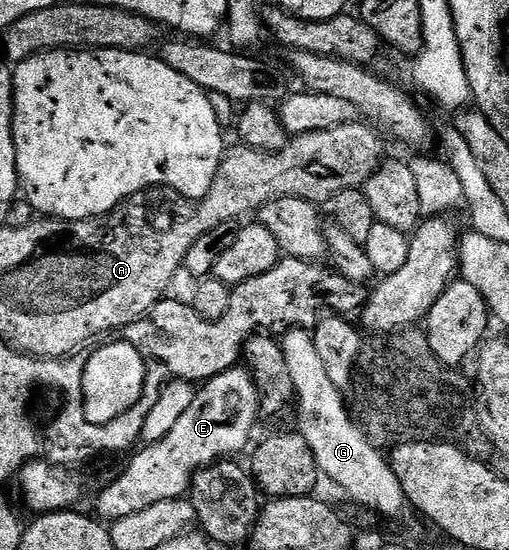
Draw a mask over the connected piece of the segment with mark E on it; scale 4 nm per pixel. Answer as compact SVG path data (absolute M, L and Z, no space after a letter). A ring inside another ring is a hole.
M235 366L219 376L213 376L197 389L192 406L177 419L176 426L166 437L139 447L129 457L130 465L99 494L97 515L103 521L113 522L139 513L156 502L185 497L201 468L237 457L237 452L251 447L250 435L258 418L258 387L245 367Z

